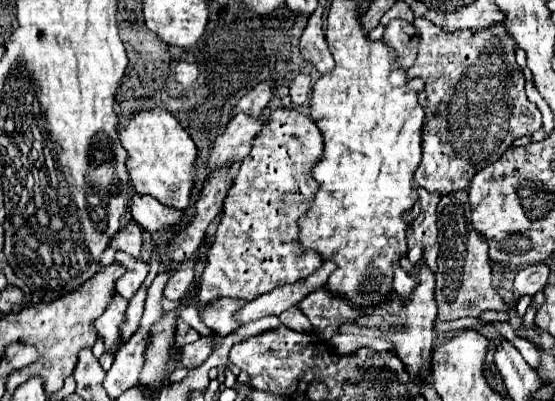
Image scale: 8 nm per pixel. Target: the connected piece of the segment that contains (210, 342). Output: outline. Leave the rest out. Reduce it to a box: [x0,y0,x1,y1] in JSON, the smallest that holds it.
[180,331,220,367]

